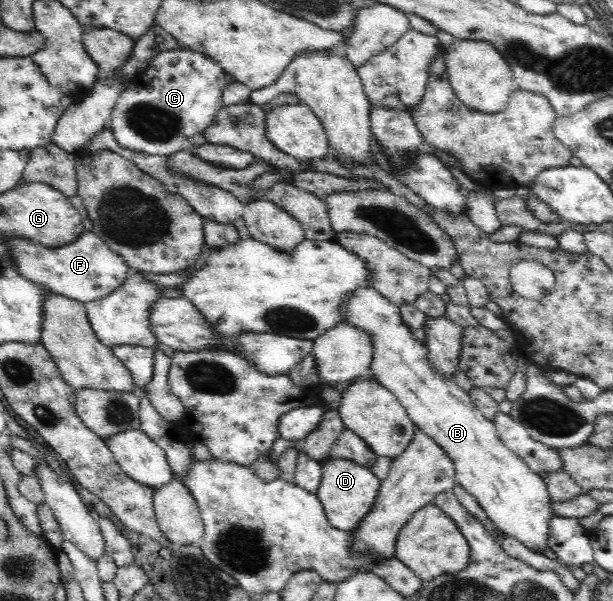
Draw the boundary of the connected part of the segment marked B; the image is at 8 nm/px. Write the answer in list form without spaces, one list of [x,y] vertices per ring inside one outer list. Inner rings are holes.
[[[358,285],[343,298],[341,305],[341,320],[339,324],[347,324],[356,330],[361,330],[369,336],[372,343],[373,357],[369,366],[370,375],[398,398],[410,420],[426,436],[430,437],[444,454],[453,462],[455,481],[464,487],[484,509],[484,512],[494,521],[494,524],[508,536],[518,539],[532,550],[547,547],[547,532],[549,518],[554,517],[551,511],[551,498],[542,477],[512,452],[500,438],[498,429],[492,419],[486,418],[469,394],[453,379],[452,376],[438,371],[430,361],[430,349],[425,343],[414,337],[414,332],[408,323],[402,319],[400,306],[382,295],[372,285]]]

